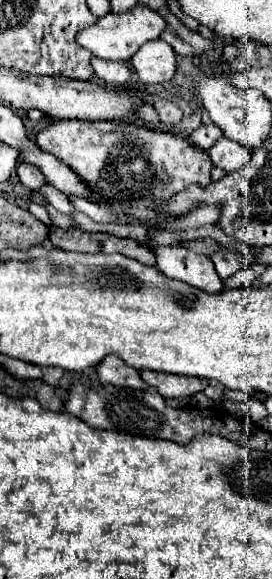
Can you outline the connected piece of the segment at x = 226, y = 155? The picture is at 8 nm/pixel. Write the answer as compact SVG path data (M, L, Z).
M220 138L212 148L210 148L210 158L214 162L214 166L226 170L226 172L236 172L240 170L248 158L250 158L250 150L240 146L238 142L232 142L228 138Z

